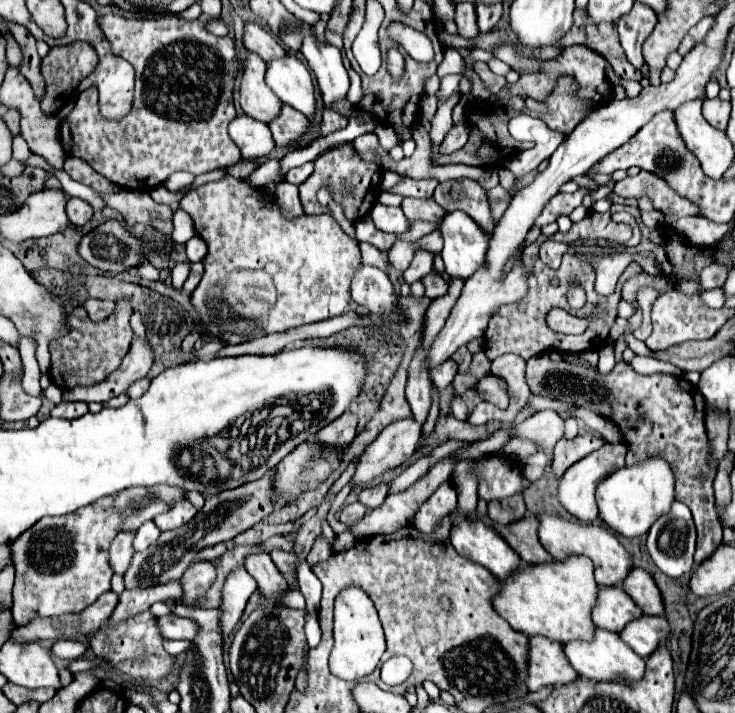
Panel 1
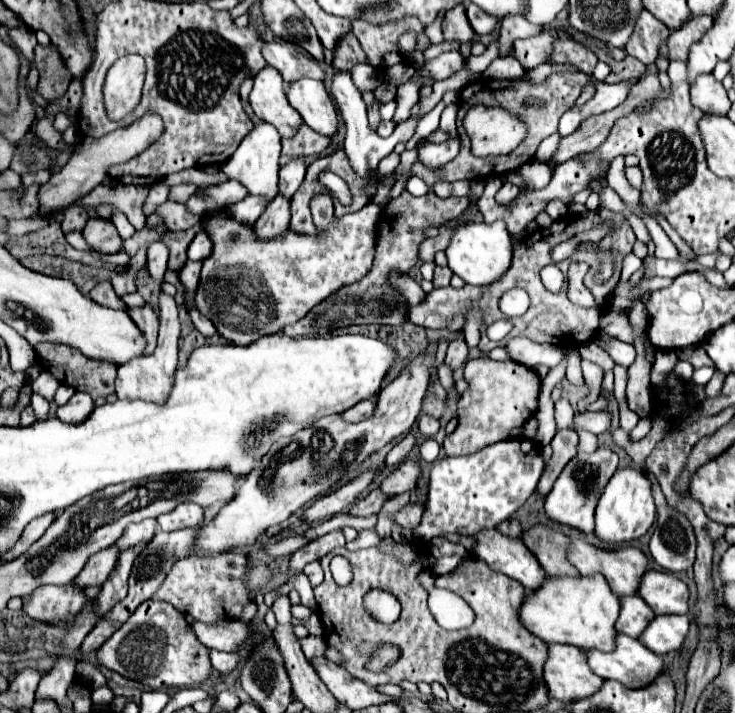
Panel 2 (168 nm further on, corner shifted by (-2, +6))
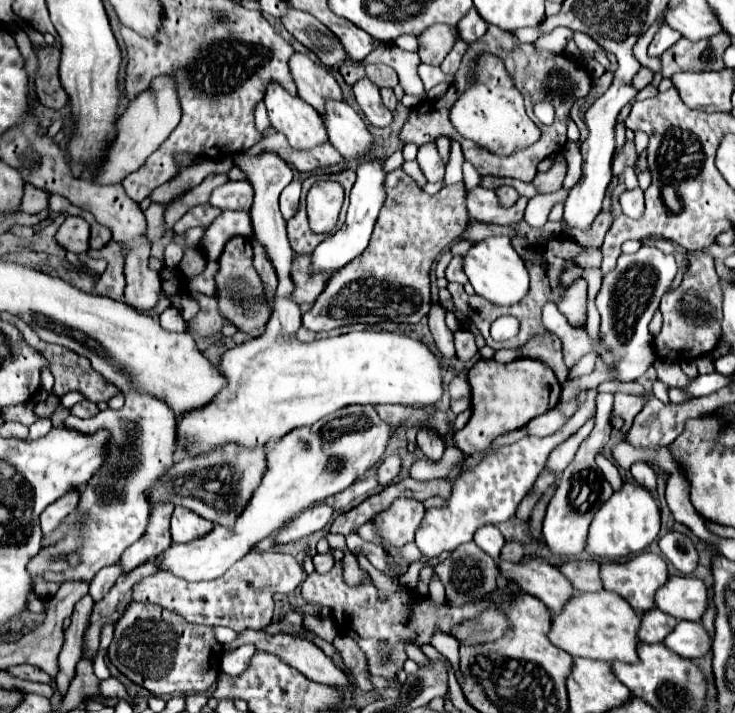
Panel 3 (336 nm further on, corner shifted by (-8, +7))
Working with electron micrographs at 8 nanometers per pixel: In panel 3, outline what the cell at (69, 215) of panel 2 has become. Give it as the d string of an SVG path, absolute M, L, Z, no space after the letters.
M67 215L63 225L55 235L57 243L71 253L85 253L89 249L89 223L83 217Z

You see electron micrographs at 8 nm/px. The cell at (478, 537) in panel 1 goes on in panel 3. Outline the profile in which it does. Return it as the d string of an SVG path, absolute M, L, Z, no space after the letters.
M543 559L499 563L499 569L507 579L517 581L525 593L541 599L553 613L561 613L563 605L575 595L567 577L563 577L557 567L545 563Z

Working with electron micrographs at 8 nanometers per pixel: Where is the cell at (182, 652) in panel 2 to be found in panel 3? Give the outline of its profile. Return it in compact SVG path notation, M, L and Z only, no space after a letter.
M135 601L127 605L123 617L115 623L115 635L109 645L109 661L155 697L207 693L217 681L221 655L223 645L215 639L213 627L193 625L159 605Z

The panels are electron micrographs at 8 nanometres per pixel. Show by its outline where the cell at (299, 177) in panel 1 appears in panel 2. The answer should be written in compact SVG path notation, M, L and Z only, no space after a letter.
M293 158L279 170L279 194L291 198L305 178L307 164L303 158Z

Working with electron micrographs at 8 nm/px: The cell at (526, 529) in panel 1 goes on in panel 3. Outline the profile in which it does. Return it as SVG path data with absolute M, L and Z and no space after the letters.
M595 561L565 563L559 569L573 583L575 591L579 591L579 593L595 593L595 591L603 589L603 583L599 577L599 563L595 563Z

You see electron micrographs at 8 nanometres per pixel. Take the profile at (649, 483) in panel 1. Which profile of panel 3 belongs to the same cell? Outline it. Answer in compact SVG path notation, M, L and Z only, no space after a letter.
M625 483L623 489L615 491L613 497L595 513L593 523L589 527L585 551L597 559L617 561L633 553L641 553L657 537L659 527L661 527L661 517L651 493L639 485Z

